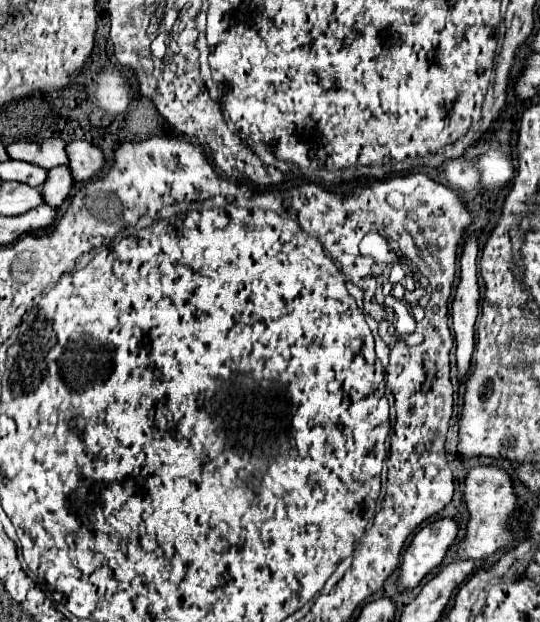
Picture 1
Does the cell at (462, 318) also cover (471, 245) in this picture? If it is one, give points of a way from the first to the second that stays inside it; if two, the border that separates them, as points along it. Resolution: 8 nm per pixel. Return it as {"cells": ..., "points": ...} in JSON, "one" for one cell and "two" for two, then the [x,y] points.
{"cells":"one","points":[[469,282]]}

